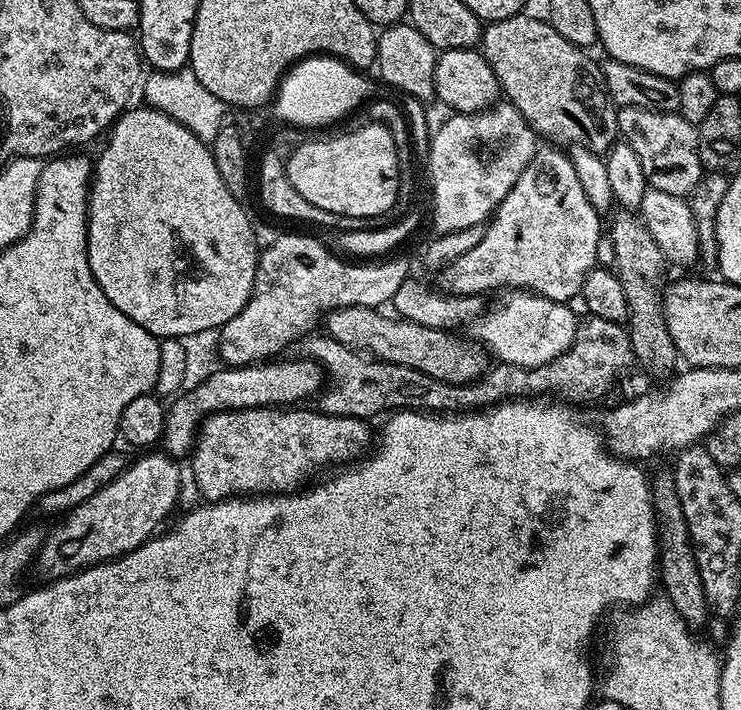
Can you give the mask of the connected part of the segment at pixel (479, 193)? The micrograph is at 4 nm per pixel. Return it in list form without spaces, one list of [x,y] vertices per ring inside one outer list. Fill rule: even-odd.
[[[497,102],[483,112],[457,112],[449,117],[437,132],[435,129],[431,133],[430,143],[426,149],[428,172],[432,175],[432,228],[436,234],[457,232],[483,225],[506,198],[504,190],[511,190],[514,182],[518,182],[522,170],[526,170],[526,166],[538,150],[537,134],[532,131],[514,105],[507,102]],[[490,138],[510,138],[510,148],[496,160],[496,164],[490,164],[490,174],[484,174],[484,166],[480,166],[478,152],[470,148],[474,146],[476,140]]]

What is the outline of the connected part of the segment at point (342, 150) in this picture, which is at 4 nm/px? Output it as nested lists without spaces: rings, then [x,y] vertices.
[[[387,123],[364,124],[353,132],[344,132],[329,140],[308,140],[298,145],[292,153],[287,153],[286,167],[290,186],[294,186],[294,190],[306,198],[306,202],[318,206],[318,210],[330,210],[330,214],[339,216],[349,216],[351,212],[368,212],[373,218],[379,218],[383,212],[391,213],[402,181],[402,166],[398,162],[392,129]]]

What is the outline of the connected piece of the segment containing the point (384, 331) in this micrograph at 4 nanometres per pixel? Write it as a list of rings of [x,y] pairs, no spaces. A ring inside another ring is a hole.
[[[362,306],[335,308],[327,313],[327,335],[334,337],[353,350],[363,350],[369,357],[389,360],[398,366],[410,366],[410,370],[422,370],[430,378],[438,378],[451,384],[465,384],[476,380],[490,367],[490,356],[475,339],[463,340],[451,331],[430,326],[418,326],[413,320],[383,316],[383,311]]]

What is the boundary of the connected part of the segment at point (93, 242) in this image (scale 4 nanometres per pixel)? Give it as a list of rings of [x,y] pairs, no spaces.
[[[142,106],[142,108],[129,107],[121,115],[120,119],[112,125],[106,139],[108,141],[105,142],[100,157],[95,157],[92,169],[92,187],[88,190],[88,261],[90,262],[90,274],[94,274],[94,282],[98,282],[98,286],[102,286],[102,294],[106,294],[106,298],[110,298],[110,302],[114,302],[114,306],[118,306],[118,310],[122,310],[122,314],[126,314],[126,318],[138,322],[138,326],[142,326],[142,330],[146,330],[151,336],[157,338],[189,338],[188,336],[196,336],[199,332],[208,332],[211,328],[212,331],[220,329],[223,324],[230,322],[230,318],[237,316],[246,306],[248,299],[252,297],[254,282],[256,281],[256,267],[260,261],[261,249],[256,248],[256,232],[252,229],[252,220],[248,217],[247,210],[240,205],[243,203],[234,194],[230,194],[226,182],[222,182],[222,174],[218,174],[218,166],[212,157],[211,147],[196,137],[186,126],[176,121],[174,117],[170,117],[166,113],[159,112],[158,109],[149,106]]]

